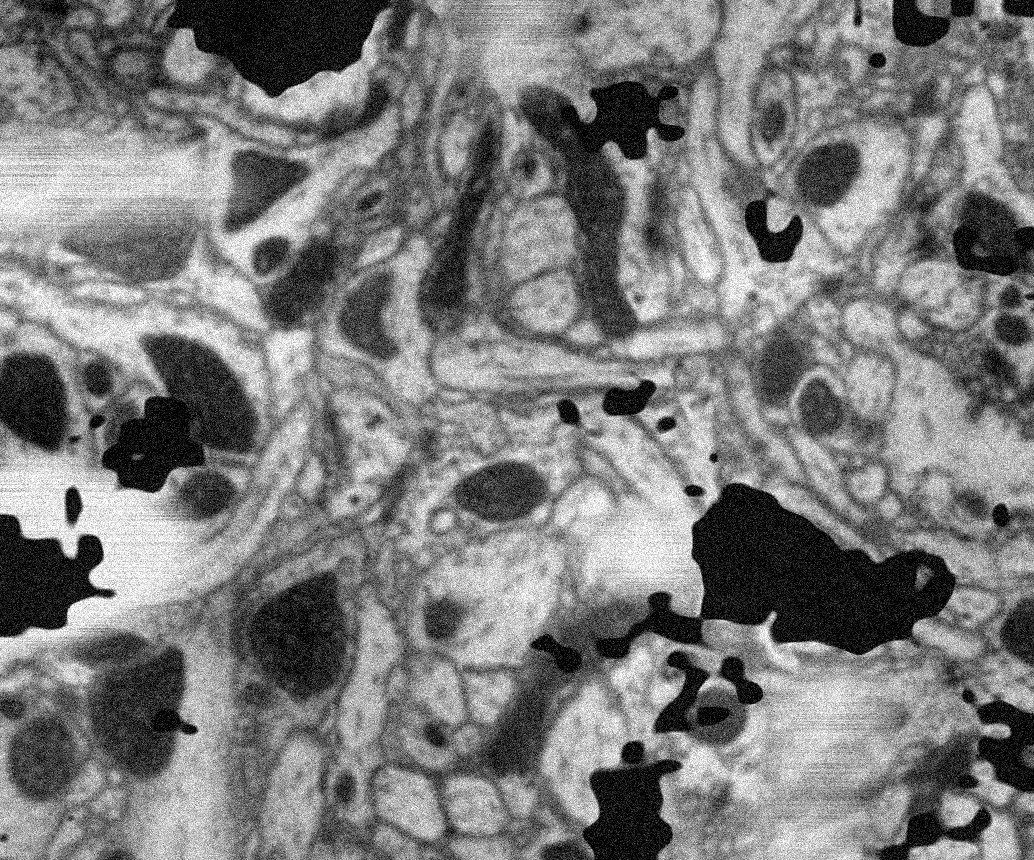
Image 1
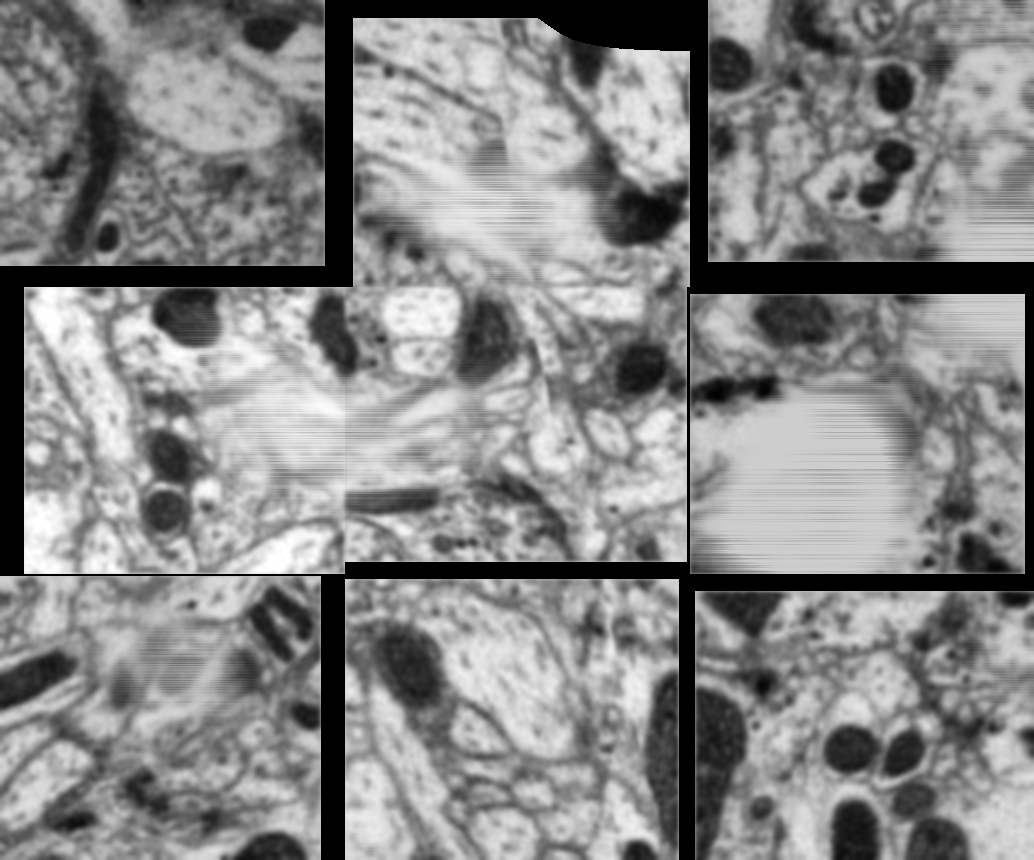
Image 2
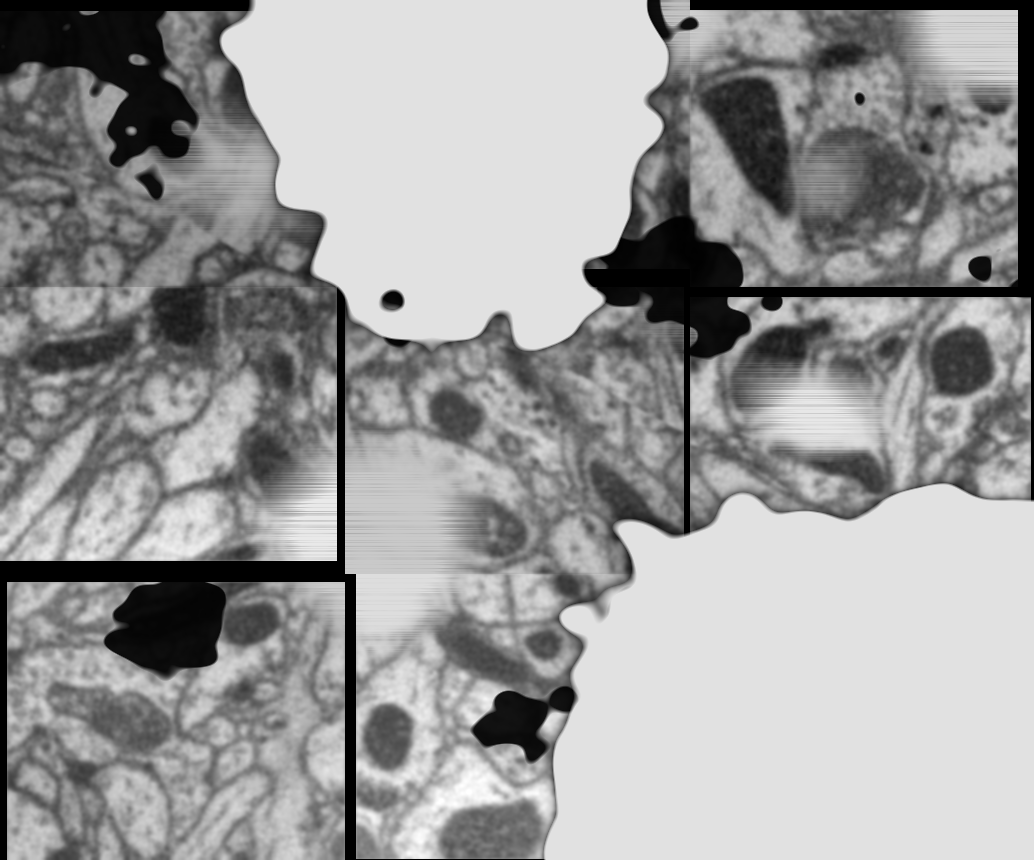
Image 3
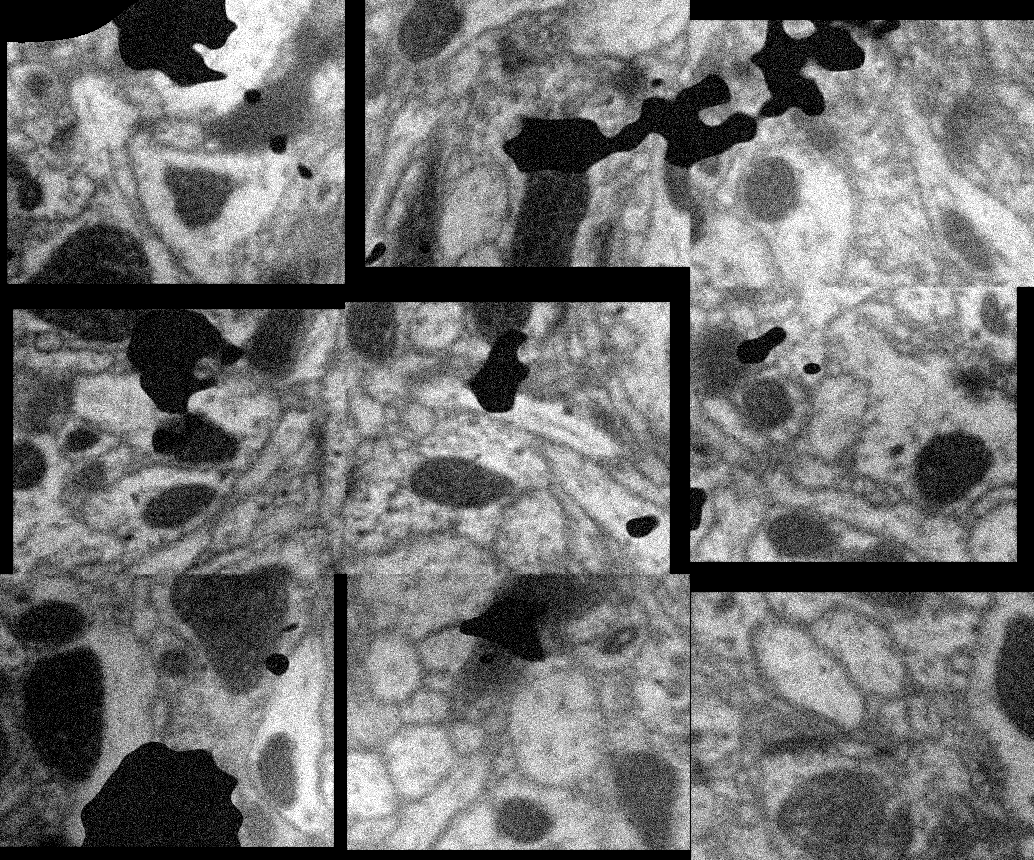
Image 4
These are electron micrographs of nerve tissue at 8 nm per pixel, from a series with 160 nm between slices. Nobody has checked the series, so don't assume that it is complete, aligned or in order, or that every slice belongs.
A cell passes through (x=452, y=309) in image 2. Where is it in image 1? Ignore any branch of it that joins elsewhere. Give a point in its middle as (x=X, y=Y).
(x=542, y=236)

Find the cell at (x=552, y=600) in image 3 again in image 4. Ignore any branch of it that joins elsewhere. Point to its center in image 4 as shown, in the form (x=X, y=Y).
(x=390, y=669)

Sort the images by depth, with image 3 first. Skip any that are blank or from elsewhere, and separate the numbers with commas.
3, 1, 4, 2

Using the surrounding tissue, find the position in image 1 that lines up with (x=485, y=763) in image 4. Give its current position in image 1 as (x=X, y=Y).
(x=534, y=821)

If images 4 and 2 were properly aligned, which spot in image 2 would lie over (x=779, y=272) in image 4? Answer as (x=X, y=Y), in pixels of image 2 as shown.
(x=103, y=358)

